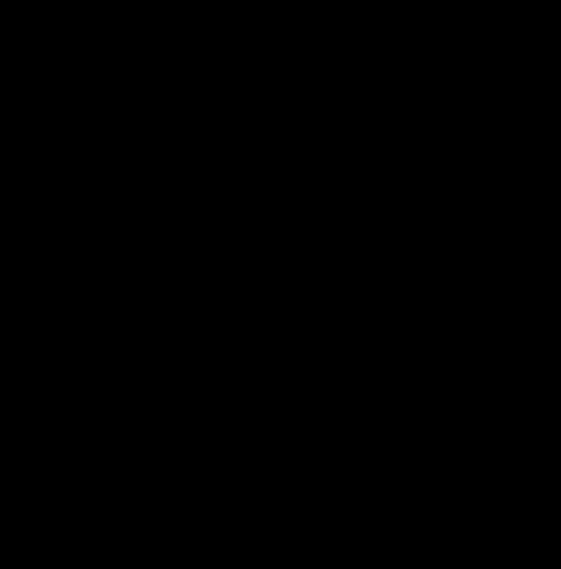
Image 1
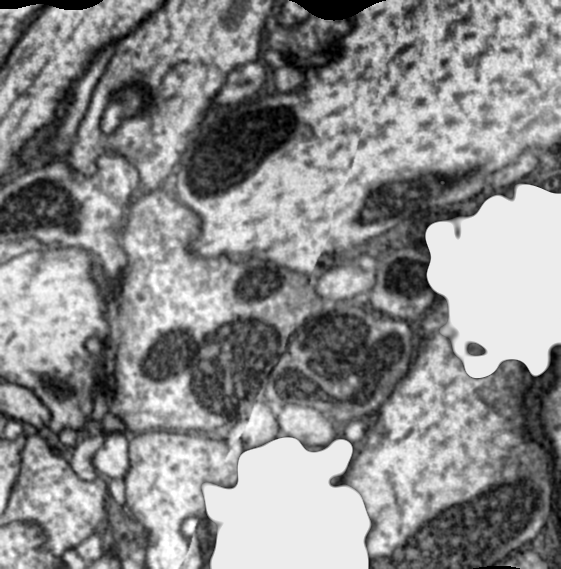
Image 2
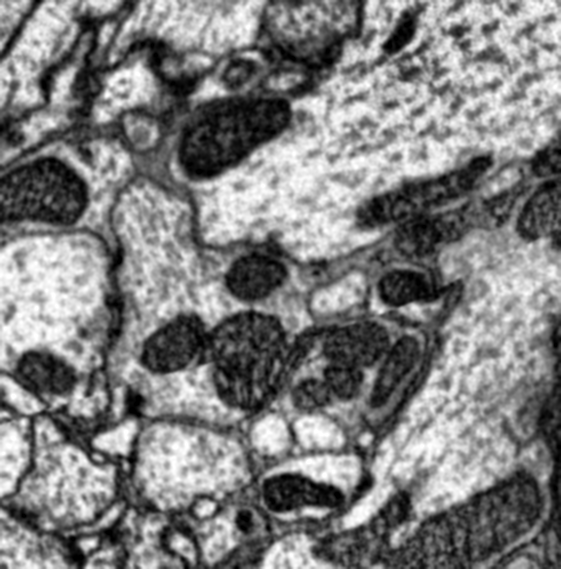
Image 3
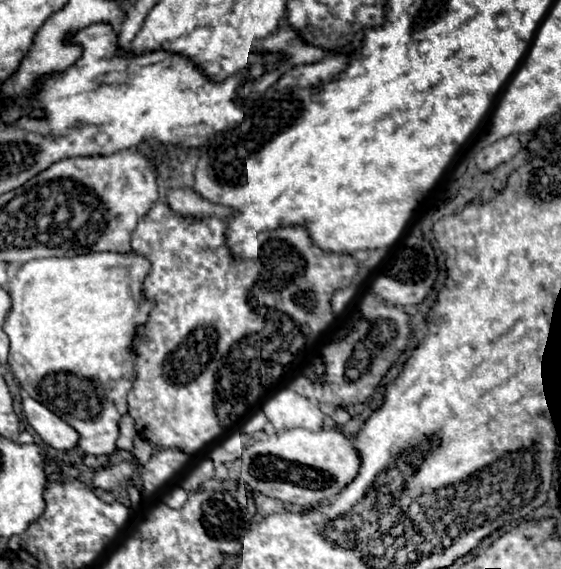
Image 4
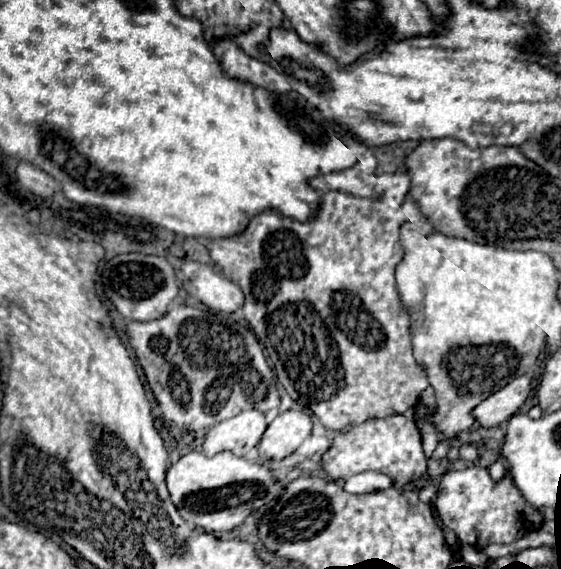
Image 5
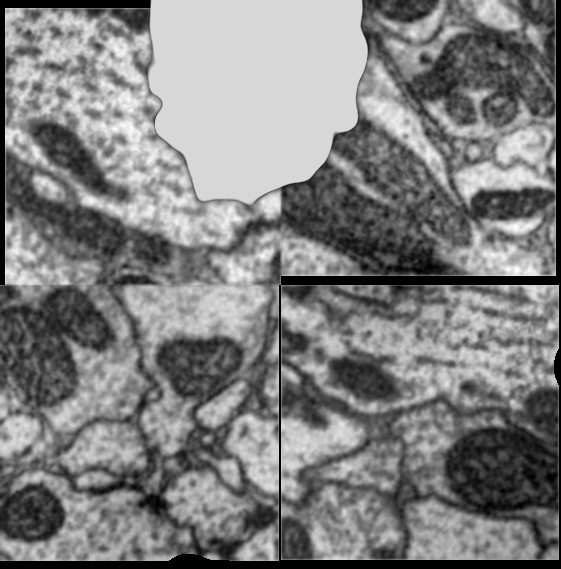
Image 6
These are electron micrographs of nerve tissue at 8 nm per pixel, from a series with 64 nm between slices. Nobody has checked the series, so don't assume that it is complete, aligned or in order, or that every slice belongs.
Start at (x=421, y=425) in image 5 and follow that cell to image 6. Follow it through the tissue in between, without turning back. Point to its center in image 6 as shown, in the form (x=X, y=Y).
(x=150, y=486)

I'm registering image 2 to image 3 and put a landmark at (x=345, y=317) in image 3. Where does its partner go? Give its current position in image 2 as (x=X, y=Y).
(x=352, y=305)

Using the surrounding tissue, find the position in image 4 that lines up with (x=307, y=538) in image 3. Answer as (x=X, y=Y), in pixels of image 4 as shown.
(x=287, y=519)

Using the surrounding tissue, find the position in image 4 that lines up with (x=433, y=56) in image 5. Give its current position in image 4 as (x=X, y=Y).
(x=142, y=63)

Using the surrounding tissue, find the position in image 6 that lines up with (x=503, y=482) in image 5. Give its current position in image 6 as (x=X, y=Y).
(x=235, y=478)

